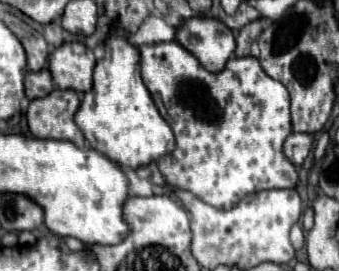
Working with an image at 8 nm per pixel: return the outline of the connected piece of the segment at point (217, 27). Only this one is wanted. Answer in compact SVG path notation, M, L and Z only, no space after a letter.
M213 17L183 19L177 27L175 39L211 73L221 71L235 51L235 37L231 29Z

